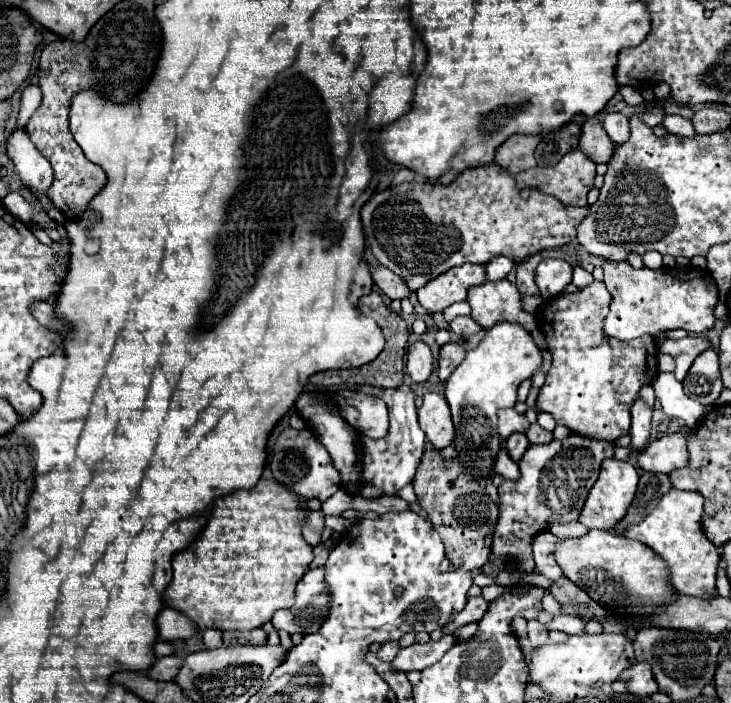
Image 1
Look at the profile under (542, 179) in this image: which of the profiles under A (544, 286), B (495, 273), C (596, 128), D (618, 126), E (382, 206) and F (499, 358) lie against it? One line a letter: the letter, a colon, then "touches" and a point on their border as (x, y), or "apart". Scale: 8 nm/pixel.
A: apart
B: apart
C: touches (586, 155)
D: apart
E: touches (557, 198)
F: apart

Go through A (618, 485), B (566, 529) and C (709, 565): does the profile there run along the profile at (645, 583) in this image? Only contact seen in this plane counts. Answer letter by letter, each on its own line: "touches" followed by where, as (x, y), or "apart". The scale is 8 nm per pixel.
A: touches (601, 528)
B: touches (573, 536)
C: touches (656, 554)

